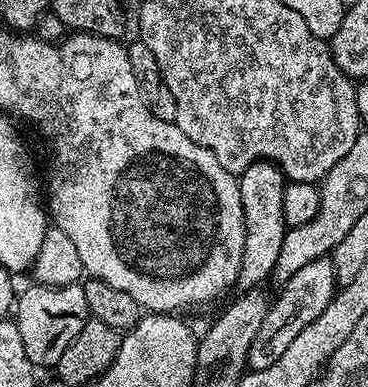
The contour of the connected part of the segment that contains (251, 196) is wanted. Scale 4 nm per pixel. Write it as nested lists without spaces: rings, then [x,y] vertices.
[[[255,161],[245,172],[238,174],[237,180],[247,236],[237,285],[240,290],[246,291],[262,286],[262,281],[274,274],[277,255],[281,255],[281,243],[285,243],[288,230],[281,209],[285,178],[274,161]]]

